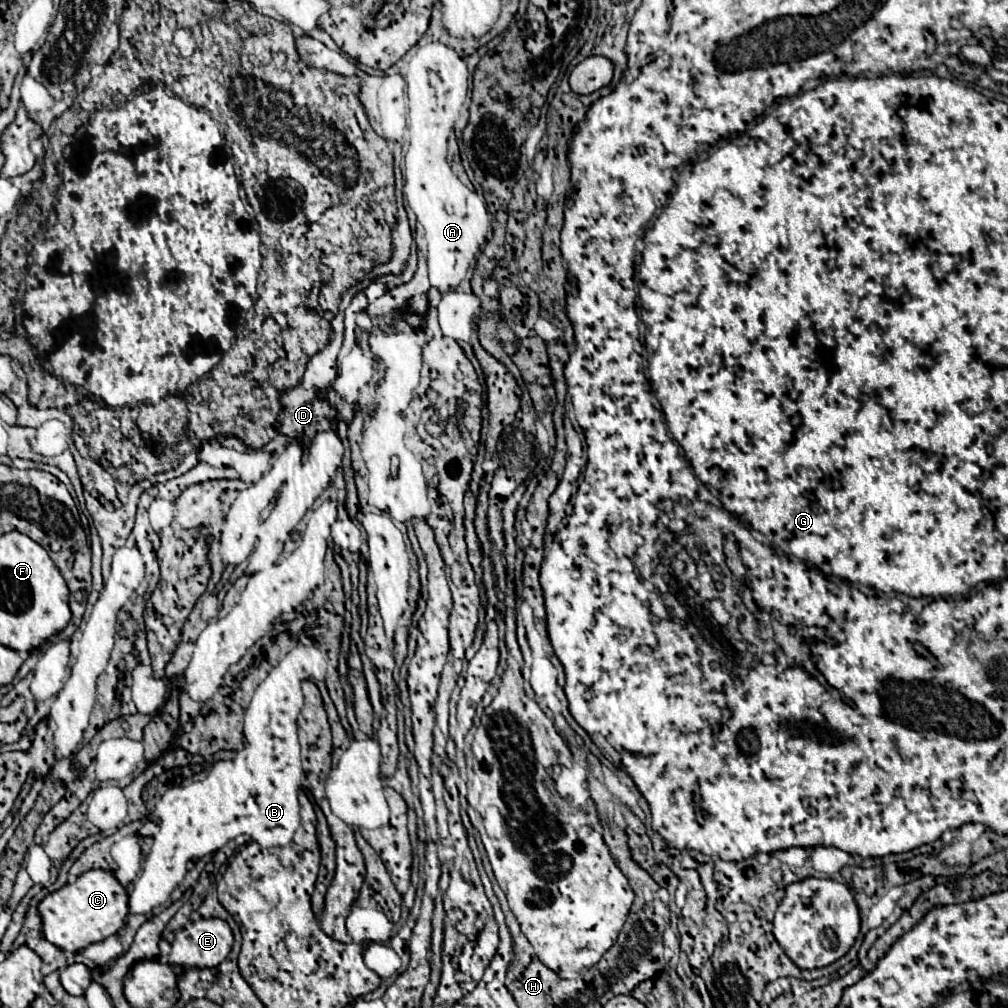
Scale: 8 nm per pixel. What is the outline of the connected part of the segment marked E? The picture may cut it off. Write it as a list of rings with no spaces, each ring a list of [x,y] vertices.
[[[201,918],[197,922],[187,922],[183,930],[175,934],[175,942],[171,944],[169,964],[173,966],[193,966],[193,968],[213,968],[219,966],[233,946],[233,932],[229,924],[221,918]]]

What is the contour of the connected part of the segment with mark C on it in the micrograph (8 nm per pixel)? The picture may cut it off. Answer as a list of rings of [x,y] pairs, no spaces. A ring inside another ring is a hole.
[[[89,870],[81,874],[73,884],[67,884],[43,898],[39,912],[43,920],[45,940],[59,946],[61,950],[77,952],[93,942],[101,942],[111,934],[117,934],[129,914],[129,896],[127,890],[117,882],[113,872]]]

